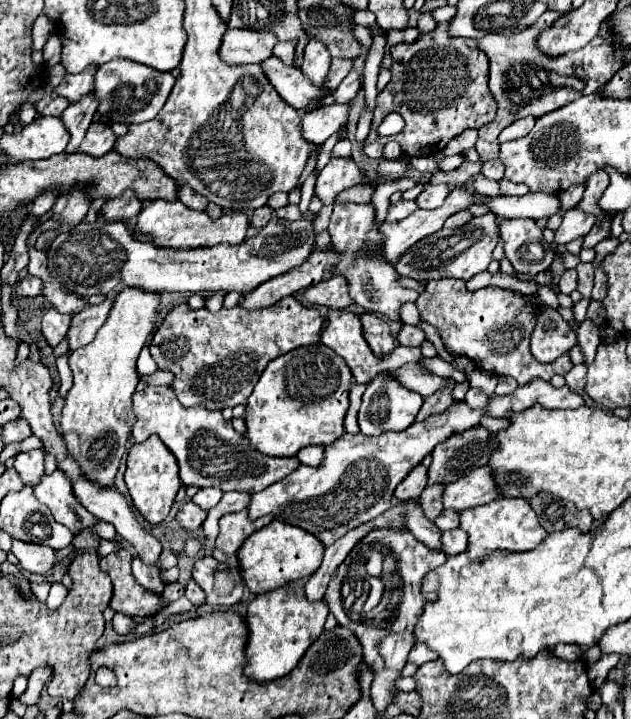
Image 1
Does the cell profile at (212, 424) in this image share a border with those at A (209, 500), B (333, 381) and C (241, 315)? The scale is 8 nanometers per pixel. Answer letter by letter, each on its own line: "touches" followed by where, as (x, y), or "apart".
A: touches (213, 486)
B: touches (266, 454)
C: touches (191, 406)

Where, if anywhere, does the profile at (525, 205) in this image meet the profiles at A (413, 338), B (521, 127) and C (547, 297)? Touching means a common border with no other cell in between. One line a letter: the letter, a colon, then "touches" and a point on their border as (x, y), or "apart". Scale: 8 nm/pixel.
A: apart
B: apart
C: apart

